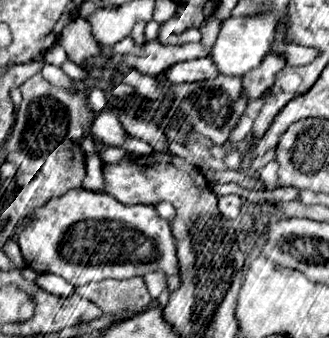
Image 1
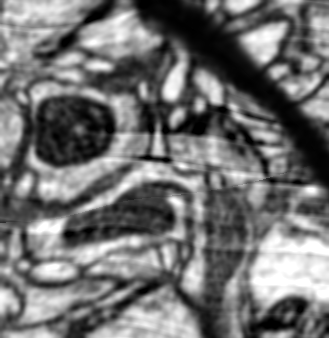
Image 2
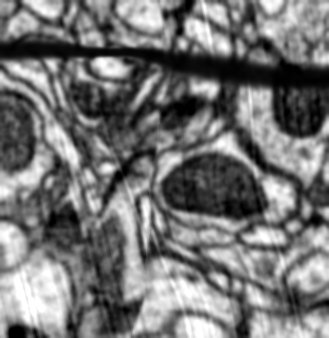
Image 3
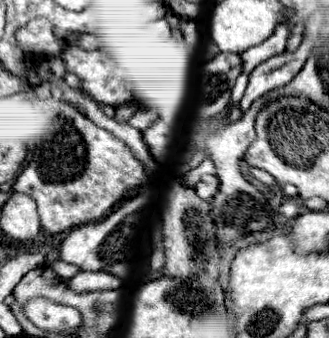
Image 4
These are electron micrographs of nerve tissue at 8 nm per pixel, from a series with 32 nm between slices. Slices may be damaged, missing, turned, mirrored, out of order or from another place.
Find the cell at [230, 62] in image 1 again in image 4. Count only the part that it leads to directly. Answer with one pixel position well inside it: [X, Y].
[246, 17]

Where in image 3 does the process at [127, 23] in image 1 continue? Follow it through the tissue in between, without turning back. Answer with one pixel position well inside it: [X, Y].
[216, 47]

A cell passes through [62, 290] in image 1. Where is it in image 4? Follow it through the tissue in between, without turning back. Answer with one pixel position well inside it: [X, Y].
[96, 282]

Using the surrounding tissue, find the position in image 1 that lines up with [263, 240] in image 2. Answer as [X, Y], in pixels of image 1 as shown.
[251, 270]

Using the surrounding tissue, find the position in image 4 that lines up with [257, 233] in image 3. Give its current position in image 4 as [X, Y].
[105, 276]

